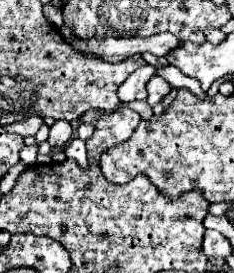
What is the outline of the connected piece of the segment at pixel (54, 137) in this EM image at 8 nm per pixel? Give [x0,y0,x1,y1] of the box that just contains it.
[49,121,73,149]

